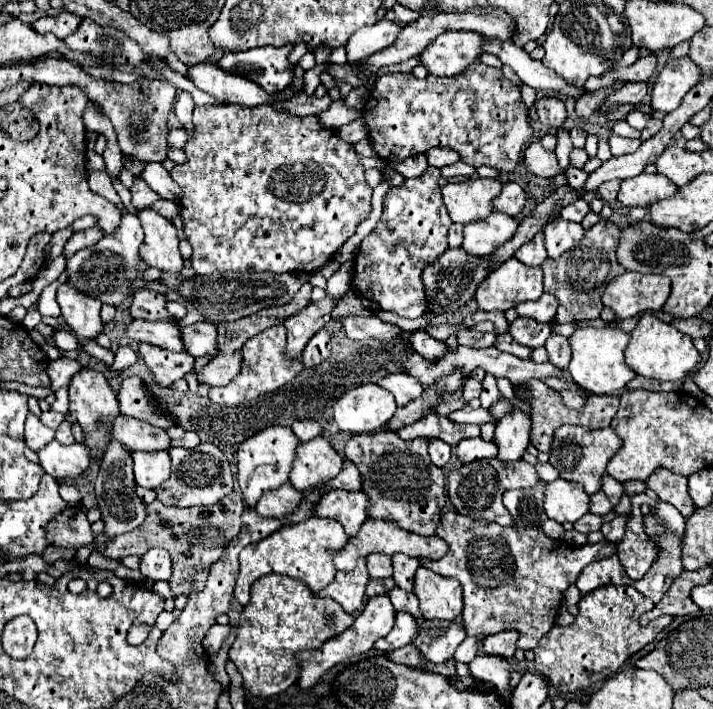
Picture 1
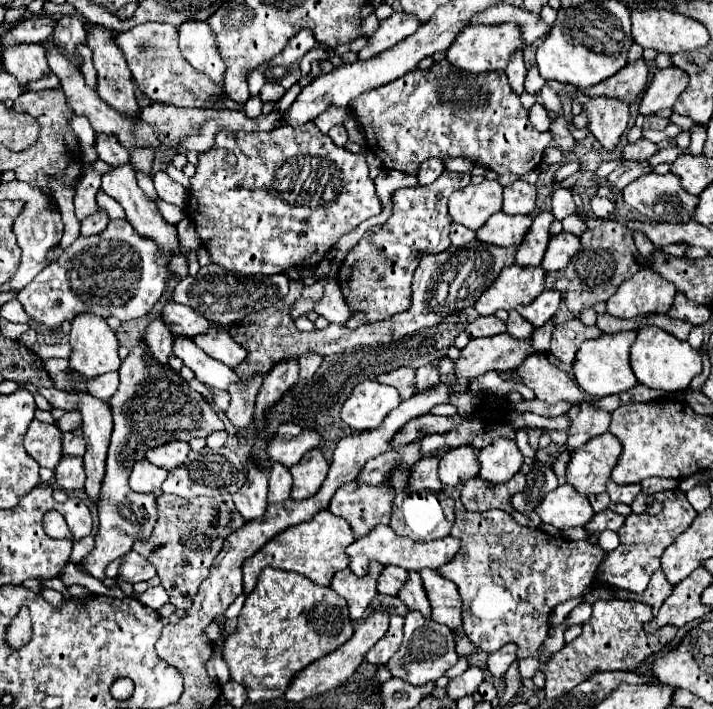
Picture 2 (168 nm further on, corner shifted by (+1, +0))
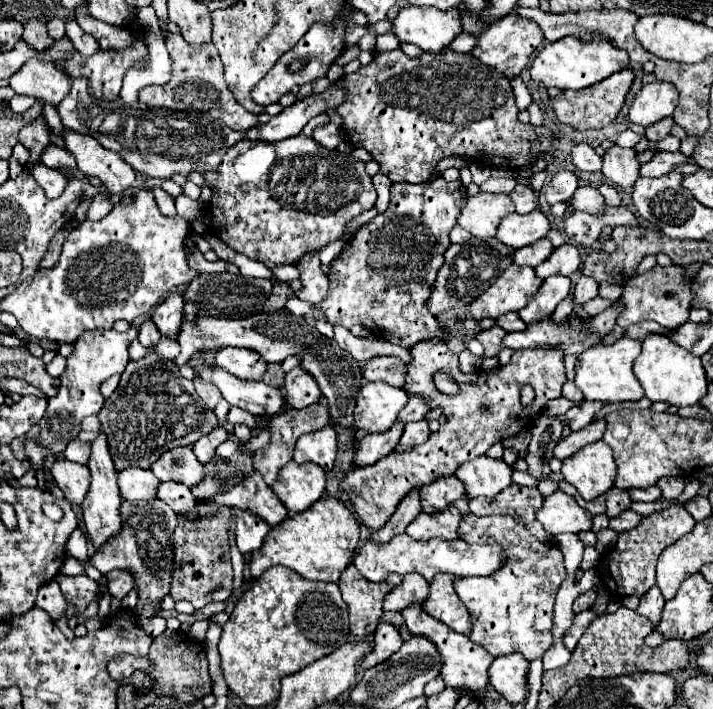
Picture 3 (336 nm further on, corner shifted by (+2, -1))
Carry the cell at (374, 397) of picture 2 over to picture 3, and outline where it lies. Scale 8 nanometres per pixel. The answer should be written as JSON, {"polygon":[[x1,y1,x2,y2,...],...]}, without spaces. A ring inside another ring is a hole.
{"polygon":[[368,382,358,392,358,404,354,410,356,426,358,430,364,430,364,432,376,432,376,434,386,432,396,422,398,412,406,404,408,404,408,394,402,388,392,388,390,384,380,384,380,382]]}

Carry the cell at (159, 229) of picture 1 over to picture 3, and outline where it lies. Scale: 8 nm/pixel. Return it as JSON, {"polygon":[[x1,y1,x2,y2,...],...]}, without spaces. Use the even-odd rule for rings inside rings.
{"polygon":[[64,130,62,138,64,148,76,158,78,168,88,176,100,178,108,192,120,194,132,186,134,170,118,152,106,150,92,136,76,134,72,130]]}

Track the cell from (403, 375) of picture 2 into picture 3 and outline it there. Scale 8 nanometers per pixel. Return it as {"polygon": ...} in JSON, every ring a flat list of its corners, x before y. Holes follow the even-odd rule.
{"polygon":[[374,356,366,362,364,378,370,382,382,380,396,388,402,388,406,380,406,364,398,356]]}

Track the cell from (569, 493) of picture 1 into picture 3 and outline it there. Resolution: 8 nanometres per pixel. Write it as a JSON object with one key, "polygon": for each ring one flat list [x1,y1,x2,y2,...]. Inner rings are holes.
{"polygon":[[556,490,552,496,544,498,544,506,538,510,536,520,542,522,550,536,562,532,584,532,592,526,592,514,580,508,576,500,562,490]]}

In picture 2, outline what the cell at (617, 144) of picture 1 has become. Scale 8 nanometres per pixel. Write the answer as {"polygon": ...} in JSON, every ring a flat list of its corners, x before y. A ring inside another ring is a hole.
{"polygon":[[641,137,635,143,627,143,619,147,619,153,621,153,621,159,627,159,627,161,643,161,643,159,649,159,653,153,657,153,657,145]]}

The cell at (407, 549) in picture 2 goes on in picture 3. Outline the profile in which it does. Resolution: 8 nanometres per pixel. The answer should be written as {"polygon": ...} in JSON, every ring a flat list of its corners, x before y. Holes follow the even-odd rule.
{"polygon":[[406,534,396,536,388,544,380,544,380,546,368,540,368,542,364,542,358,556,354,558,354,566,370,582,382,582,392,572,402,574,402,576,410,574,410,572,416,572,426,582,432,582,432,578,440,572,448,572,448,574,454,574,454,576,488,576,488,574,496,572,496,568,500,568,502,564,504,564,504,552,496,544,478,546,478,544,468,544,460,538,458,540,436,538,436,540,420,542,420,540,408,538]]}

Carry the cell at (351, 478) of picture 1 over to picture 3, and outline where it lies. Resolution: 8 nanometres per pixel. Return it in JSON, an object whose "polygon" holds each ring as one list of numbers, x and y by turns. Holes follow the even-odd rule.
{"polygon":[[426,420,410,422,410,424,406,424,406,432,400,438,400,446,406,450,406,448,412,448,416,444,426,442,428,438,430,438,430,428,428,428]]}

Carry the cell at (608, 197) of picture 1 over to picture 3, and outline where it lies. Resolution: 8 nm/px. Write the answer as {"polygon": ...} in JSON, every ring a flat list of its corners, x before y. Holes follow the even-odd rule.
{"polygon":[[656,152,656,156,648,164,642,164,640,176,664,176,686,162,688,158,682,152]]}

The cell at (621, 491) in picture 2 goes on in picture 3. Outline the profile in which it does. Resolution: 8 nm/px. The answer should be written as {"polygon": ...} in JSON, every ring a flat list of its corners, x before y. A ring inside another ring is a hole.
{"polygon":[[650,486,650,488,642,488,642,490,630,490,630,496,634,502,654,502,654,500,662,498,662,492,658,486]]}

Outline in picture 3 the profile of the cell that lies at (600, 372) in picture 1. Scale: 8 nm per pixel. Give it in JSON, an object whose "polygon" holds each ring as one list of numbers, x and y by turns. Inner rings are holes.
{"polygon":[[620,338,618,342,604,346,592,346,578,356,576,386,582,390,588,402,636,402,644,398,644,390,632,372,632,364,640,354,642,344,632,338]]}

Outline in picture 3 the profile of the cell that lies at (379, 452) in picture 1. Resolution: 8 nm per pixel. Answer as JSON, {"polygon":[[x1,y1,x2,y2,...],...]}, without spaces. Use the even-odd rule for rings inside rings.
{"polygon":[[446,508,444,512,430,516,420,512,416,520,406,528,406,534,414,540,430,540,430,538,446,538,454,540,458,538,458,526,460,526,462,514,458,508]]}

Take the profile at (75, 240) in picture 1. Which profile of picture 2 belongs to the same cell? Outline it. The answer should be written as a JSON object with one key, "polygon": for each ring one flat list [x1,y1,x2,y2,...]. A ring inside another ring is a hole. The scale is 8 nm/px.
{"polygon":[[99,209,95,215,87,217,87,219,81,223,81,235,83,235,83,237,87,237,87,235,97,235,97,233,101,233,101,231,107,227,107,223,109,223,107,213]]}

